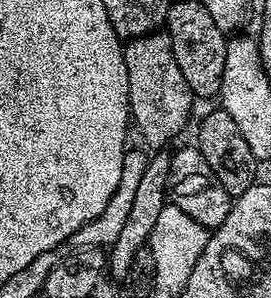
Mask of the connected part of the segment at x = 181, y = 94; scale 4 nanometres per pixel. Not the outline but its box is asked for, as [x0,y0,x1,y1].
[123,29,195,150]

